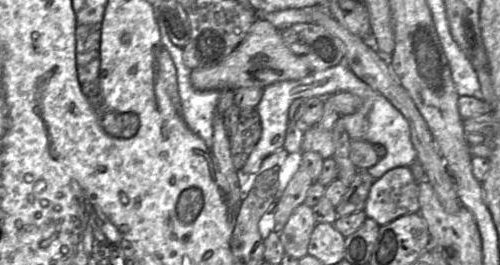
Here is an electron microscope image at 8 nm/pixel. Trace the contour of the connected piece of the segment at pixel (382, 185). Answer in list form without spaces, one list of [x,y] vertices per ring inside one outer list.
[[[397,167],[375,179],[364,212],[380,226],[395,219],[419,213],[419,181],[410,167]]]

